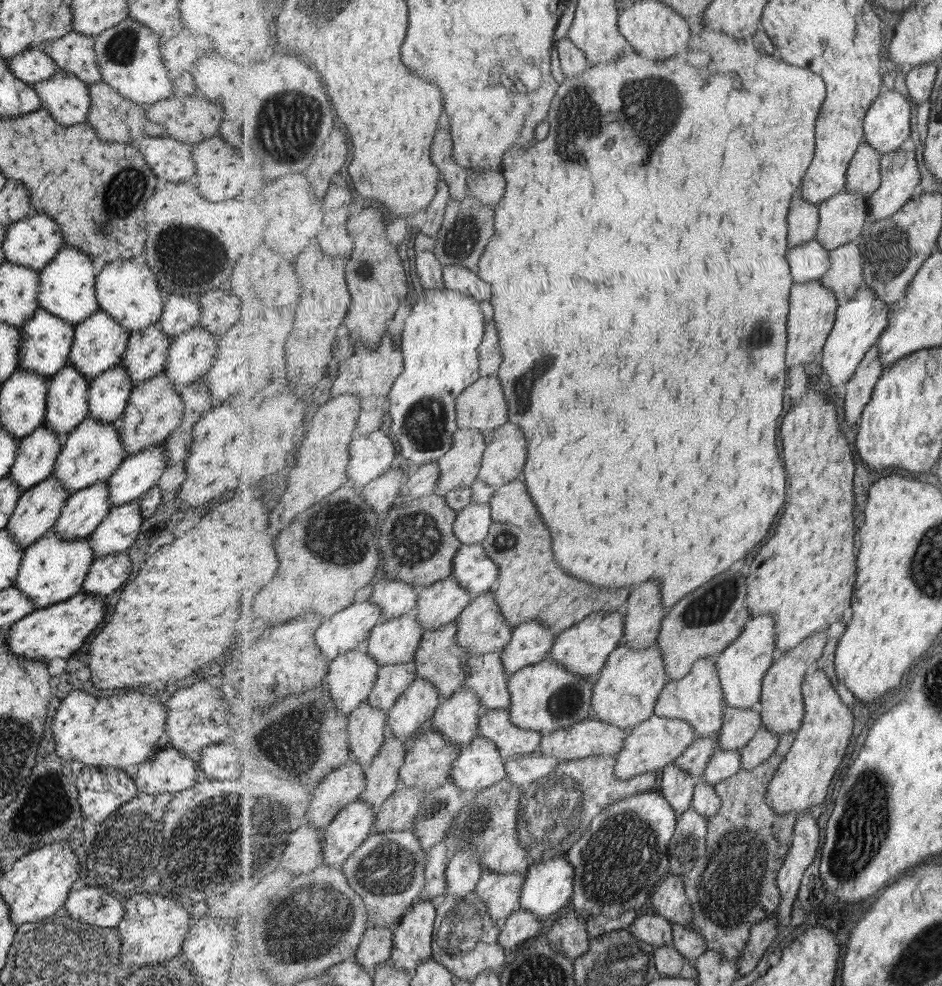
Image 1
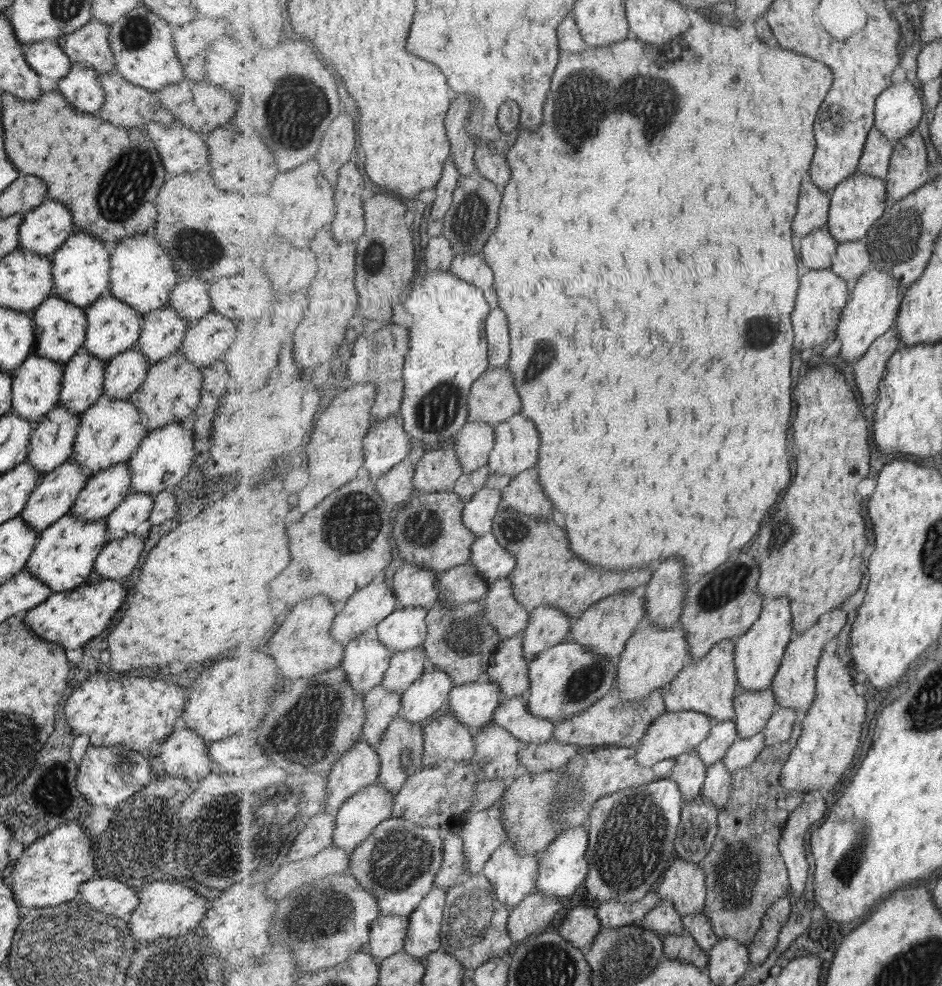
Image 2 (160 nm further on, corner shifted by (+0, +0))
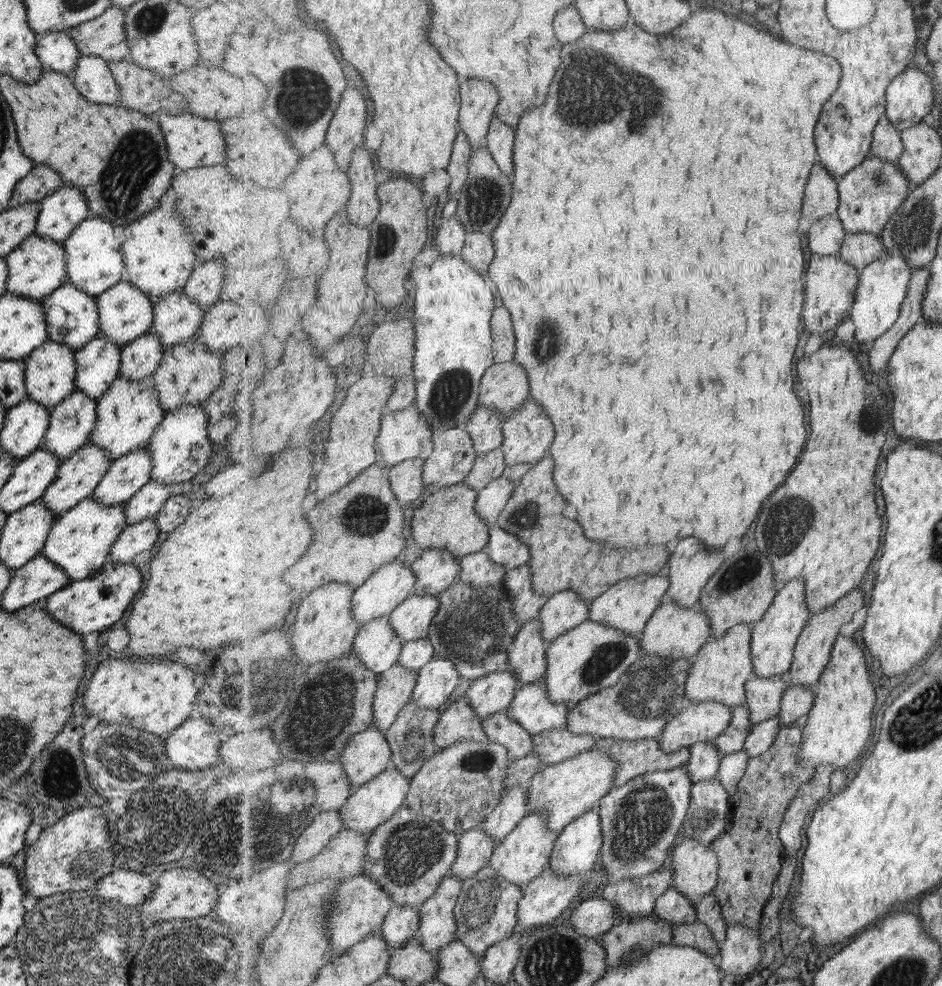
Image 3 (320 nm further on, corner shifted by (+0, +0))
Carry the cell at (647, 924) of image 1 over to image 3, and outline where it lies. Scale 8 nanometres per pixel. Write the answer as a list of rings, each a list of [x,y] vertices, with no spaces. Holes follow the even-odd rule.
[[[675,888],[658,898],[653,914],[661,920],[669,921],[674,927],[699,920],[695,902]]]

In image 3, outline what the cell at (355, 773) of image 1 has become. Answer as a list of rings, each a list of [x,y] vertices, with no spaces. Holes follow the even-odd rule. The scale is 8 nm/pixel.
[[[372,726],[351,737],[338,758],[352,782],[351,786],[359,788],[392,766],[391,754],[385,733]]]

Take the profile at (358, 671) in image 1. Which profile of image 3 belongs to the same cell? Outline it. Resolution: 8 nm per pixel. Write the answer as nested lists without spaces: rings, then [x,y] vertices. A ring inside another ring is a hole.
[[[390,615],[376,618],[361,627],[354,642],[354,652],[378,676],[400,661],[404,648],[400,634],[394,629]]]

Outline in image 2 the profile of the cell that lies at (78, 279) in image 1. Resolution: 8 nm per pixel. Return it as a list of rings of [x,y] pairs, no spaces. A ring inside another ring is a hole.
[[[74,230],[49,258],[49,262],[52,264],[51,280],[53,281],[51,295],[85,310],[101,294],[108,291],[109,258],[109,252],[100,238],[85,231]]]

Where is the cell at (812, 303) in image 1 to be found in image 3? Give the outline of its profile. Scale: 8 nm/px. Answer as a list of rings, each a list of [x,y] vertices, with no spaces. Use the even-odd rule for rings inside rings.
[[[812,254],[809,262],[809,270],[806,271],[805,290],[808,294],[804,302],[803,324],[805,328],[813,333],[821,334],[827,330],[834,330],[838,324],[841,324],[856,301],[857,284],[860,282],[860,270],[847,264],[840,255],[820,256]]]

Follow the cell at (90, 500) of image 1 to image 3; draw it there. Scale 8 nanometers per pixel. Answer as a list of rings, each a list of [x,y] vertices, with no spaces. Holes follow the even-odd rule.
[[[146,447],[121,455],[112,461],[89,497],[102,505],[125,503],[150,480],[151,467],[150,450]]]

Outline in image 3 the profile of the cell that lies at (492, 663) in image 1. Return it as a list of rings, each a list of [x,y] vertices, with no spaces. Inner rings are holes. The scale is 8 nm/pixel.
[[[537,618],[525,623],[520,627],[514,644],[509,648],[508,663],[520,678],[520,686],[534,683],[544,678],[548,669],[548,647],[544,639],[544,622]]]

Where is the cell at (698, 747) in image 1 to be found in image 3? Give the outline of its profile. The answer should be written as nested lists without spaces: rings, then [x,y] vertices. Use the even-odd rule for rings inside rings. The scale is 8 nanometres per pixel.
[[[747,704],[738,706],[733,713],[729,729],[725,730],[725,733],[715,740],[719,754],[724,757],[743,751],[745,741],[747,741],[747,737],[751,734],[754,726]]]

